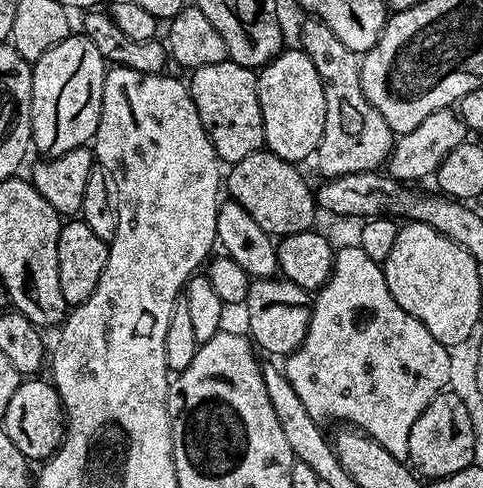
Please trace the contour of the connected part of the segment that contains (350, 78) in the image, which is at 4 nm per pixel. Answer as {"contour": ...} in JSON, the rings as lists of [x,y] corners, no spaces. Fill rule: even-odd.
{"contour":[[[306,19],[303,23],[300,48],[312,59],[312,67],[316,67],[324,87],[324,135],[316,154],[318,169],[323,173],[321,176],[329,179],[381,170],[390,160],[396,134],[390,130],[388,123],[384,123],[384,115],[380,115],[380,111],[376,111],[364,95],[359,54],[348,51],[348,47],[344,47],[344,43],[328,31],[326,24],[317,19]]]}

